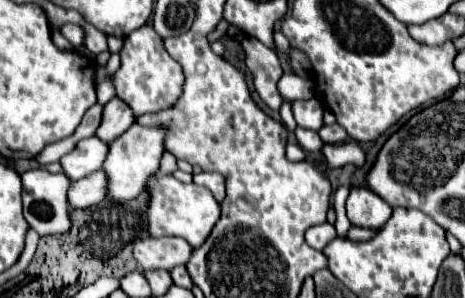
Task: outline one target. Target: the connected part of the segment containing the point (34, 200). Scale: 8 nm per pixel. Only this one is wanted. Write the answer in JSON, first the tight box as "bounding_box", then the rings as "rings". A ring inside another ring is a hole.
{"bounding_box":[21,169,73,237],"rings":[[[33,169],[21,175],[23,179],[23,213],[31,229],[35,229],[41,237],[45,235],[61,235],[71,231],[71,211],[73,207],[67,201],[67,191],[71,181],[65,173],[49,173],[47,169]]]}

